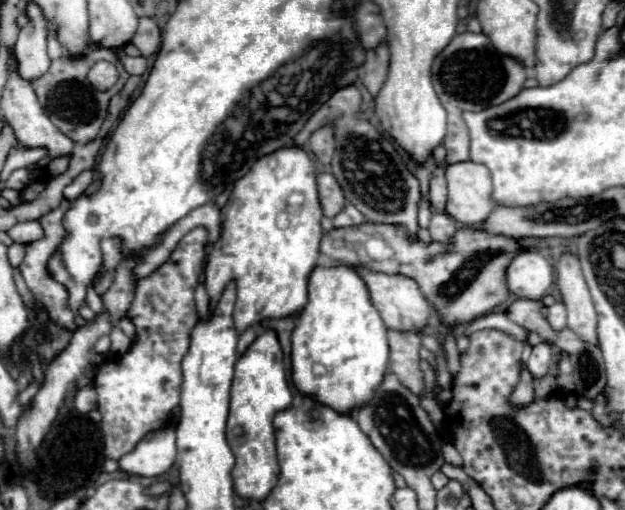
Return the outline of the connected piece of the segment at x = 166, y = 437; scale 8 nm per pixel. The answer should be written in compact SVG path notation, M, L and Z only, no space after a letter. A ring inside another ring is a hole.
M165 427L149 433L129 455L123 455L119 459L119 469L137 477L159 477L169 471L175 455L175 429Z

